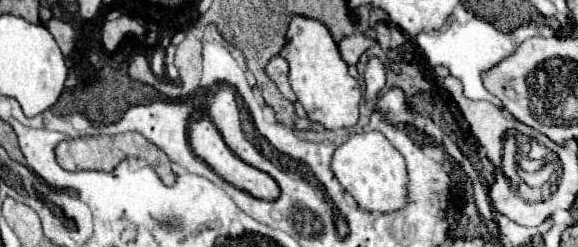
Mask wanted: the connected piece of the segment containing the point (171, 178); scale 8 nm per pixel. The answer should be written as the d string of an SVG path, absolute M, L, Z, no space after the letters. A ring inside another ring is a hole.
M121 133L121 135L105 135L105 137L79 137L69 139L57 145L55 149L57 163L67 171L81 171L81 169L97 169L97 171L113 171L125 157L141 157L145 159L161 177L165 185L175 183L175 173L171 169L171 159L153 143L149 143L143 135L137 133Z

